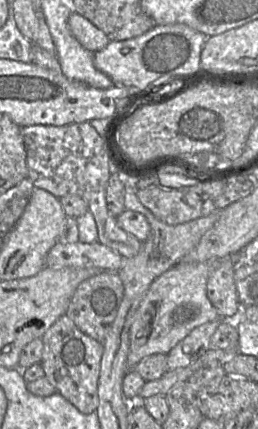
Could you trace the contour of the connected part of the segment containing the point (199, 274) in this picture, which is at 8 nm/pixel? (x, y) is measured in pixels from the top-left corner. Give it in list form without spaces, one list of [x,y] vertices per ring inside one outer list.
[[[212,262],[178,263],[158,276],[134,313],[129,328],[128,369],[145,357],[168,354],[193,329],[220,318],[207,297],[207,281]]]

